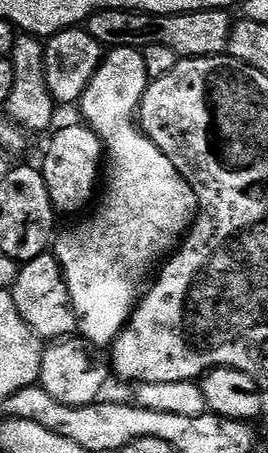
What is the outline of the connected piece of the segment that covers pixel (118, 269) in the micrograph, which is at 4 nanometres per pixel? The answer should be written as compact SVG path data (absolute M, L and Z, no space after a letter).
M118 46L103 55L102 65L88 82L80 101L81 119L102 140L104 183L93 205L94 213L87 220L80 221L75 228L68 229L63 236L61 233L53 241L52 252L58 257L58 265L62 267L66 279L74 317L78 319L77 331L81 339L91 346L108 346L113 343L134 310L140 289L147 283L156 266L161 265L181 245L198 214L198 199L189 179L178 172L174 163L146 137L136 119L138 107L150 82L141 51Z

